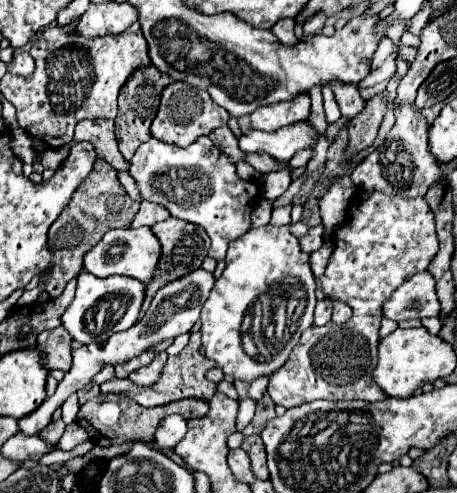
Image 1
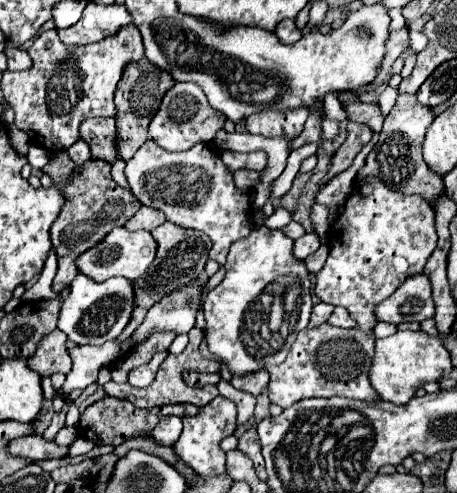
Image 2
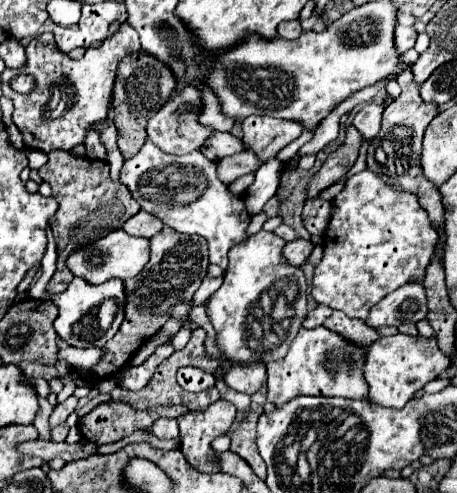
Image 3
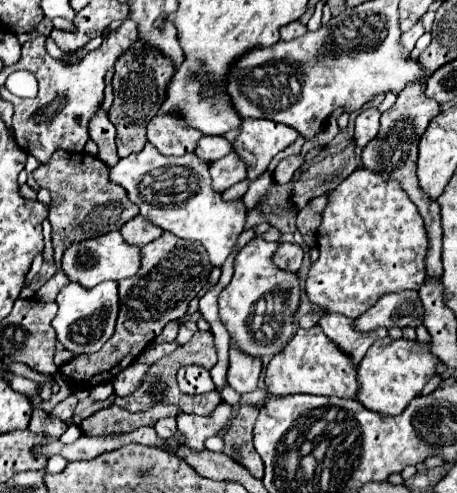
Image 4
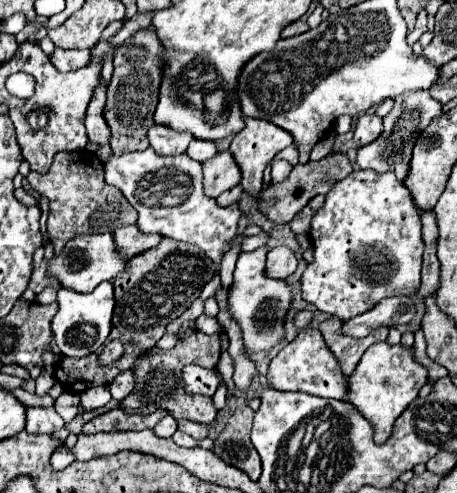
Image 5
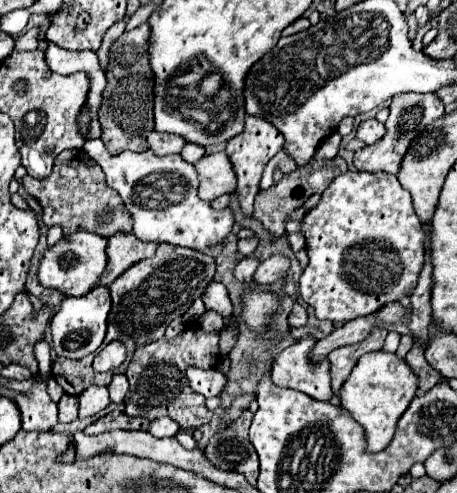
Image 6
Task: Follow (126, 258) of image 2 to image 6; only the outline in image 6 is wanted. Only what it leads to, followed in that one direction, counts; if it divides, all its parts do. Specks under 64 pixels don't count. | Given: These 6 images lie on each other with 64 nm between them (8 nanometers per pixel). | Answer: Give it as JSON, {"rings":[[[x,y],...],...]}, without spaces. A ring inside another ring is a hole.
{"rings":[[[74,232],[68,238],[62,238],[58,244],[48,248],[40,260],[38,268],[38,280],[46,288],[56,288],[62,294],[70,296],[84,296],[88,294],[96,282],[104,276],[108,268],[108,256],[106,256],[108,238],[96,236],[90,232]]]}

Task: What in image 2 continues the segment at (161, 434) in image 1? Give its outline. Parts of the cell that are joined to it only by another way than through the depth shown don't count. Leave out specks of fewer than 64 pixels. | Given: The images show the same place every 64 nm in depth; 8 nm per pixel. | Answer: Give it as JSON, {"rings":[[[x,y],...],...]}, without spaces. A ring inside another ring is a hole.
{"rings":[[[164,416],[160,420],[160,424],[152,430],[152,436],[158,444],[164,444],[164,446],[174,446],[176,440],[180,438],[182,434],[182,418],[180,416]]]}

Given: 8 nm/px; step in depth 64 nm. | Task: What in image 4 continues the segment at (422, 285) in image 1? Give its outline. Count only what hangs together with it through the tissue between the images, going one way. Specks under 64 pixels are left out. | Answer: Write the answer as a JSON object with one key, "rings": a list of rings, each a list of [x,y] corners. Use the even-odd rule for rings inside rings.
{"rings":[[[402,290],[382,296],[364,316],[356,320],[356,328],[362,332],[390,326],[418,326],[424,316],[424,306],[416,290]]]}

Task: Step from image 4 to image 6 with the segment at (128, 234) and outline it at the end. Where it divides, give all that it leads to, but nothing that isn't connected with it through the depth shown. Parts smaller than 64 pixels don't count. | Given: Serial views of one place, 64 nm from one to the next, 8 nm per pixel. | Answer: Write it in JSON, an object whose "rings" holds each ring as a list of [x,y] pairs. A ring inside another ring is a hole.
{"rings":[[[116,232],[112,238],[108,238],[108,260],[112,260],[112,268],[108,268],[108,276],[104,276],[104,280],[96,286],[110,286],[112,280],[120,276],[120,272],[124,272],[134,262],[150,258],[156,248],[156,242],[142,242],[134,236],[134,232]]]}

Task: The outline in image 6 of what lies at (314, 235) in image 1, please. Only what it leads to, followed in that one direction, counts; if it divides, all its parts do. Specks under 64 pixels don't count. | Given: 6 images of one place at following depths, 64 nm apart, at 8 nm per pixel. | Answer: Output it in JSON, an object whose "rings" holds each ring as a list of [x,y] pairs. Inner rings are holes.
{"rings":[[[272,254],[256,270],[256,284],[274,284],[284,280],[290,270],[290,260],[284,254]]]}

